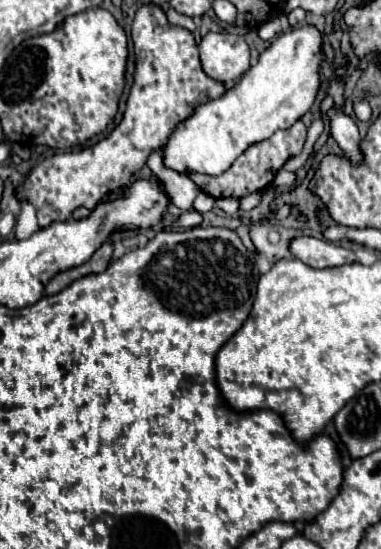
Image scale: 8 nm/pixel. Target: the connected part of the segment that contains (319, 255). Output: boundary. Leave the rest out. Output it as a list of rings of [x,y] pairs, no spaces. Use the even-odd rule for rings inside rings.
[[[298,236],[298,238],[292,238],[288,246],[294,258],[302,260],[304,264],[312,268],[330,268],[330,266],[342,266],[342,264],[356,262],[352,250],[342,248],[322,238]]]

